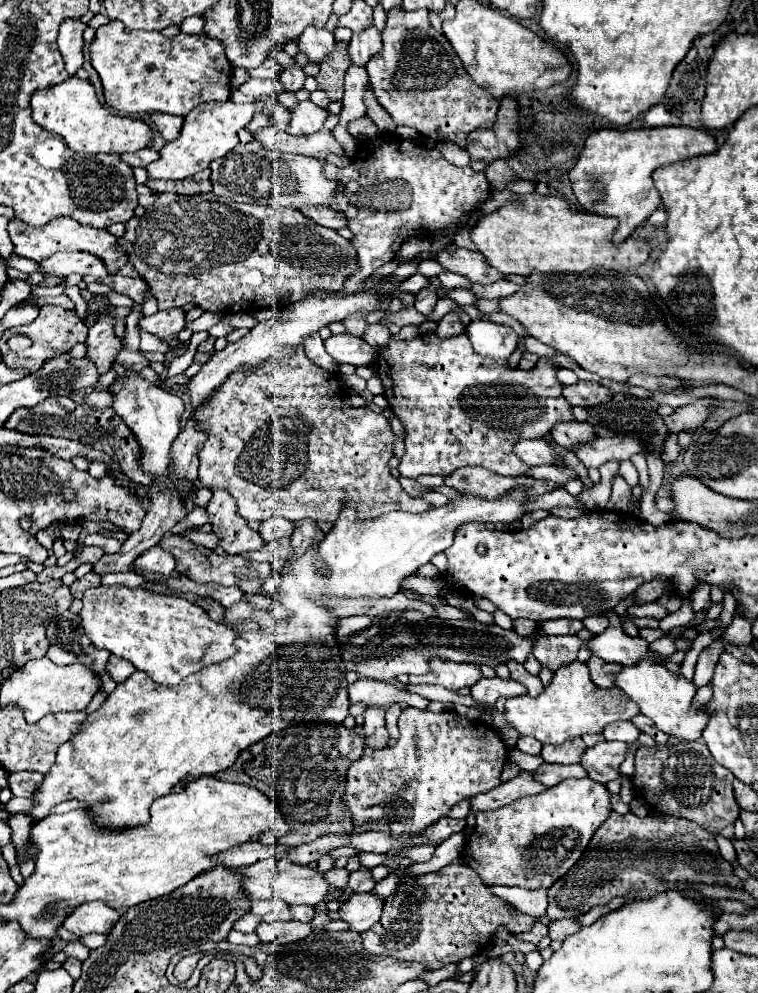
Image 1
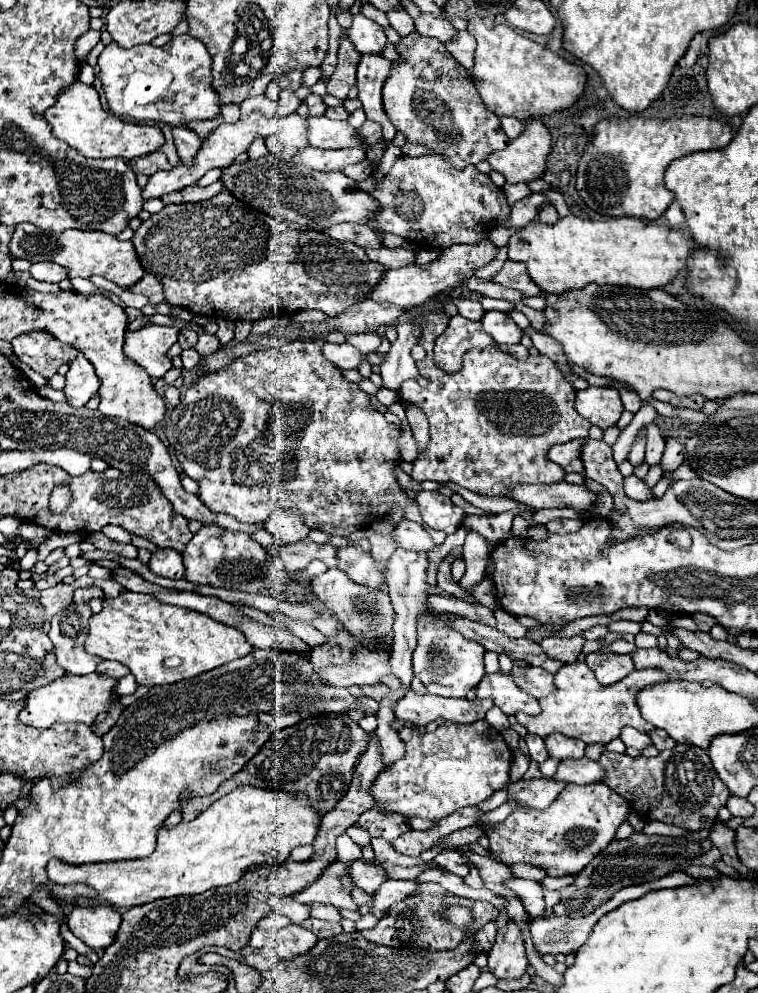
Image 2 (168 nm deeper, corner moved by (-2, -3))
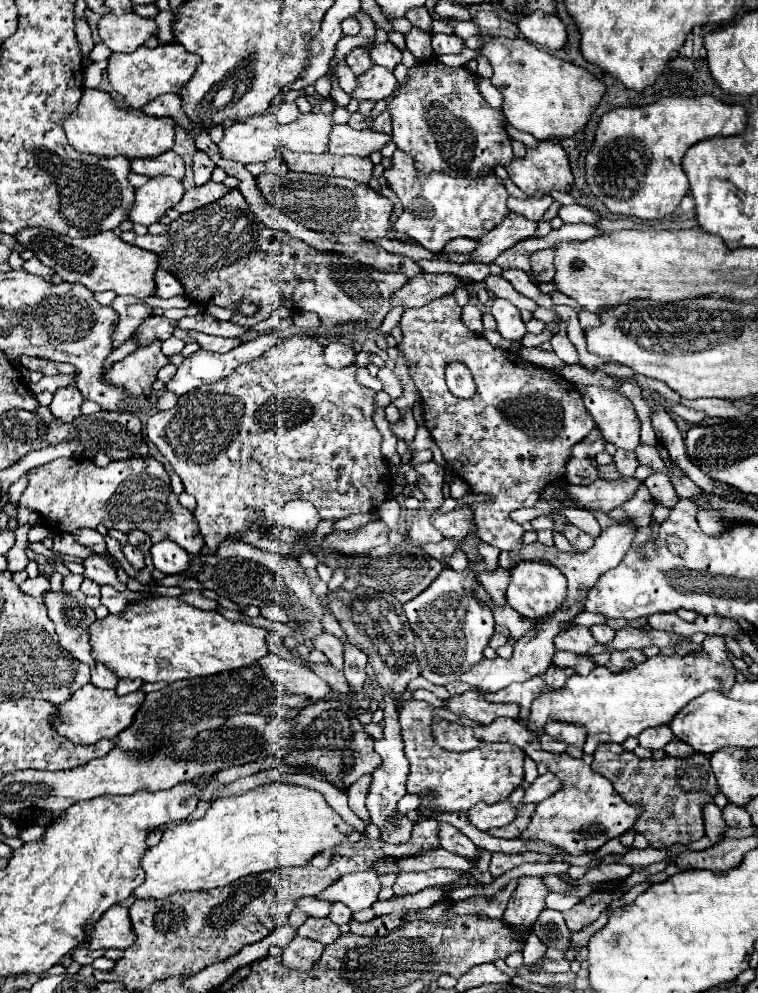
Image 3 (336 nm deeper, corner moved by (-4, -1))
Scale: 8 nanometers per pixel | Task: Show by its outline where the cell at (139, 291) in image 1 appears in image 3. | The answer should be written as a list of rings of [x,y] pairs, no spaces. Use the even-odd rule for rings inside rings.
[[[158,269],[156,271],[156,295],[158,297],[176,297],[176,295],[182,295],[184,293],[184,287],[180,283],[180,279],[176,279],[172,273],[164,271],[164,269]]]

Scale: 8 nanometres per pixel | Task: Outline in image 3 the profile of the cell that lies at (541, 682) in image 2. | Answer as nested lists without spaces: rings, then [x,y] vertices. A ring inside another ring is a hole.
[[[550,667],[546,673],[542,673],[544,681],[552,687],[552,689],[562,689],[568,681],[568,677],[572,677],[576,671],[574,669],[562,669],[562,667]]]

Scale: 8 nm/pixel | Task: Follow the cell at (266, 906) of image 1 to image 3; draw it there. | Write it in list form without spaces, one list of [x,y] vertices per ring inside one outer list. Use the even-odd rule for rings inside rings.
[[[302,897],[302,901],[298,901],[296,907],[302,909],[302,911],[306,911],[312,917],[328,917],[332,903],[316,899],[316,897]]]

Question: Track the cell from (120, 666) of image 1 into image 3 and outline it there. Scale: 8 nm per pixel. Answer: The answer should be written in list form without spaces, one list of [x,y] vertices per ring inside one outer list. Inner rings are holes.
[[[106,665],[92,667],[92,685],[100,689],[114,689],[116,683],[118,683],[118,677]]]

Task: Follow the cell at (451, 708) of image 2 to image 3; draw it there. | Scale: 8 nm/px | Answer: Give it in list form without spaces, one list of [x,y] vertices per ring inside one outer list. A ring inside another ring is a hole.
[[[466,691],[460,697],[448,699],[446,707],[454,715],[468,717],[472,721],[478,721],[480,725],[490,725],[498,717],[518,719],[518,713],[520,713],[518,705],[512,705],[512,703],[508,703],[508,705],[506,703],[490,703],[478,691]]]

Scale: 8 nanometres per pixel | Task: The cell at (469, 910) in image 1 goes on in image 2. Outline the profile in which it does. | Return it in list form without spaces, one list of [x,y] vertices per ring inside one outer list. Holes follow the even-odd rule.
[[[420,883],[418,893],[408,895],[402,901],[394,903],[394,907],[386,911],[386,915],[376,923],[374,929],[362,931],[362,937],[368,939],[370,943],[386,945],[386,947],[422,947],[432,951],[448,951],[448,949],[456,949],[468,935],[474,935],[486,923],[496,921],[498,913],[500,911],[488,901],[474,901],[446,893],[438,883]],[[448,905],[462,905],[472,911],[472,921],[468,923],[468,927],[460,929],[442,915]]]

